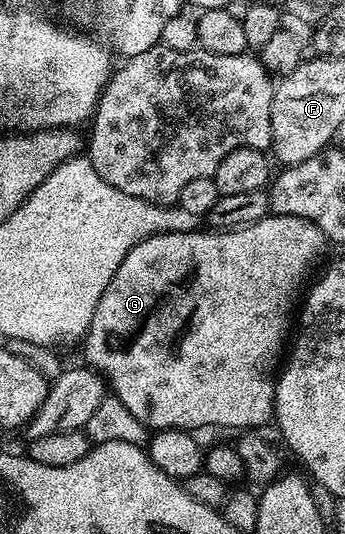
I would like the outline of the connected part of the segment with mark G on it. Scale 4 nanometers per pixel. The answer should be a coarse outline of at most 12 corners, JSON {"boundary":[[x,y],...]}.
{"boundary":[[154,234],[82,346],[151,431],[262,428],[328,239]]}

